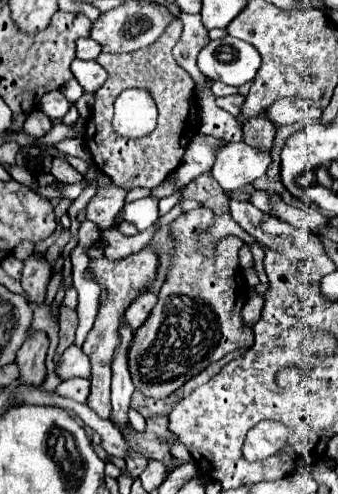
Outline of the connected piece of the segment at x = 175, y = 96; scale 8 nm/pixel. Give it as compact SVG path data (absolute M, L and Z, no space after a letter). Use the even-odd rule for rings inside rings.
M174 19L164 35L150 47L132 53L110 54L102 52L96 59L106 71L108 81L96 91L96 103L92 115L86 125L84 143L94 155L94 163L102 173L106 173L116 185L132 189L136 185L146 187L148 183L162 183L178 163L190 143L190 137L198 133L196 121L196 97L194 97L194 81L178 63L174 63L172 47L178 41L182 31L182 23ZM128 87L148 89L158 105L158 127L154 133L142 139L126 139L114 133L112 129L112 103L120 95L120 91Z

